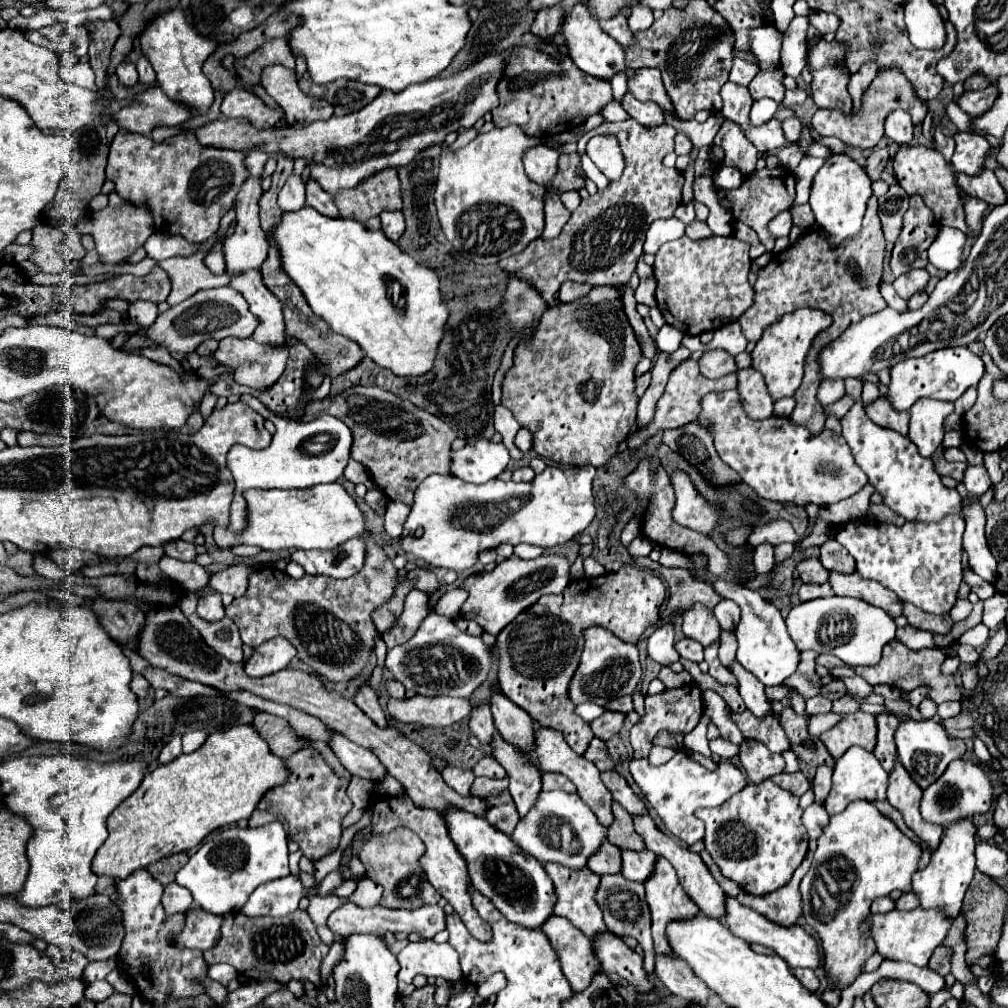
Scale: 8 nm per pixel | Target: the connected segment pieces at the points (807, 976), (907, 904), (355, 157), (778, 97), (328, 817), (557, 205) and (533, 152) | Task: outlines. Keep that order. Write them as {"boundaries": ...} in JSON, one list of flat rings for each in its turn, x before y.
{"boundaries":[[[794,969,796,979,808,989,808,991,816,991,818,989,818,977,812,969]],[[912,891,908,893,902,893,902,897,896,901,896,907,902,909,902,911,908,911,908,909,916,909,918,907,918,899]],[[504,55,484,57,482,61,452,77,430,79,398,93,382,91,372,103,352,115,330,117,306,127,284,127,280,131,254,129,246,119,226,119,200,127,196,135,200,145,206,147,246,151,264,143,270,155,286,153,290,157,306,157,310,175,322,185,324,191,336,193,340,189,358,185,362,179,374,175,380,169,402,167,410,163,418,151,428,145,442,143,444,137,458,127,472,127,484,113,498,105,498,95,494,89,502,77,502,69]],[[760,71,754,81,748,85,752,99,762,99,762,97,770,97,776,103,780,103,784,99,784,71]],[[302,749,284,763,292,771,292,777,286,785,270,789,258,803,258,809,282,817,290,827,290,841,294,841,310,861,318,861,324,855,334,853,340,845,342,819,352,809,352,801,346,795,348,779,336,777,332,769,322,761,318,749]],[[547,192,544,197,544,205,545,227,542,237,556,239,556,235,560,235,562,227,570,219,570,213,564,207,558,193]],[[570,143,570,145,562,145,562,147,550,147,550,145,536,145,536,147,530,147,522,161,524,161,524,169,526,169,526,175,546,187,548,183,552,183,552,179,556,177,556,171,558,171,558,157,562,153,574,153,576,151,576,143]]]}

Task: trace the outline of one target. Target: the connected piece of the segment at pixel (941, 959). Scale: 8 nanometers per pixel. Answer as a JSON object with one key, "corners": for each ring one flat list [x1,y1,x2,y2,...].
{"corners":[[936,947,936,951,932,953,932,959,930,959,928,967,932,971,936,971,938,975,946,977,950,973,950,961,952,961,952,949,950,947]]}

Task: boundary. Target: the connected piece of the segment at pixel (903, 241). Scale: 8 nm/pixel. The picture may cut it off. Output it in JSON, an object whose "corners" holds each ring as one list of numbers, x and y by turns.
{"corners":[[920,195,910,197,910,207,904,215,902,231,894,243,890,257,892,277,908,273,916,267,926,267,928,257,926,251,934,241,938,231,938,223,932,211,924,205]]}

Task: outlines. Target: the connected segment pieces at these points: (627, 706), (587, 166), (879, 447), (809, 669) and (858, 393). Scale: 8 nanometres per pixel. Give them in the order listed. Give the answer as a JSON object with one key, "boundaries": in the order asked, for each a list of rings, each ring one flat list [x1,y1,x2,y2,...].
{"boundaries":[[[620,697,620,699,614,699,612,703,606,705,606,709,610,709,610,711,620,711,620,713,630,713,630,711,634,711,632,697]],[[582,155,582,169,584,169,584,173,586,173,586,177,588,179,592,179,596,185,598,185,598,189,604,189,610,181,596,169,596,165,590,161,590,157,588,155]],[[854,403,840,423,856,465,868,475,868,483,882,495,884,505,894,513,914,523,936,523,948,515,962,513,962,497,956,489,942,485,932,459,924,459,908,437,896,435,896,431,888,431,886,427,876,427,864,413,862,403]],[[802,651,800,653,800,663,798,663,798,671,810,679,810,683,818,683,818,673,816,673,816,667,814,667,814,657,816,653,814,651]],[[846,379,846,395,850,395,856,401,862,399,862,387,864,387,862,379]]]}

